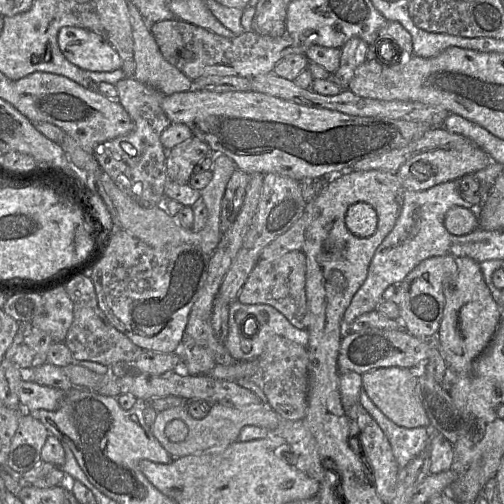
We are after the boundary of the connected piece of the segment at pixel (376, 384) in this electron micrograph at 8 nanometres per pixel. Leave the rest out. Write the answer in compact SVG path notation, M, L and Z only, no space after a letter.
M401 367L378 368L362 374L364 389L375 406L393 423L405 428L428 427L429 419L416 393L415 370Z

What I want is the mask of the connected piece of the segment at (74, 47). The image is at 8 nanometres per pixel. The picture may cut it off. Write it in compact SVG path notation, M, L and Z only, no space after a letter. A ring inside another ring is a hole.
M63 27L58 45L65 58L78 68L91 72L121 69L122 61L104 35L82 27Z

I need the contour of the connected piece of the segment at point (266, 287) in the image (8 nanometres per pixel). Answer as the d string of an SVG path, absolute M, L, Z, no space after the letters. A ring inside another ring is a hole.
M302 250L291 251L272 259L259 259L240 290L237 300L243 304L266 304L276 308L298 329L310 325L306 298L306 256Z

